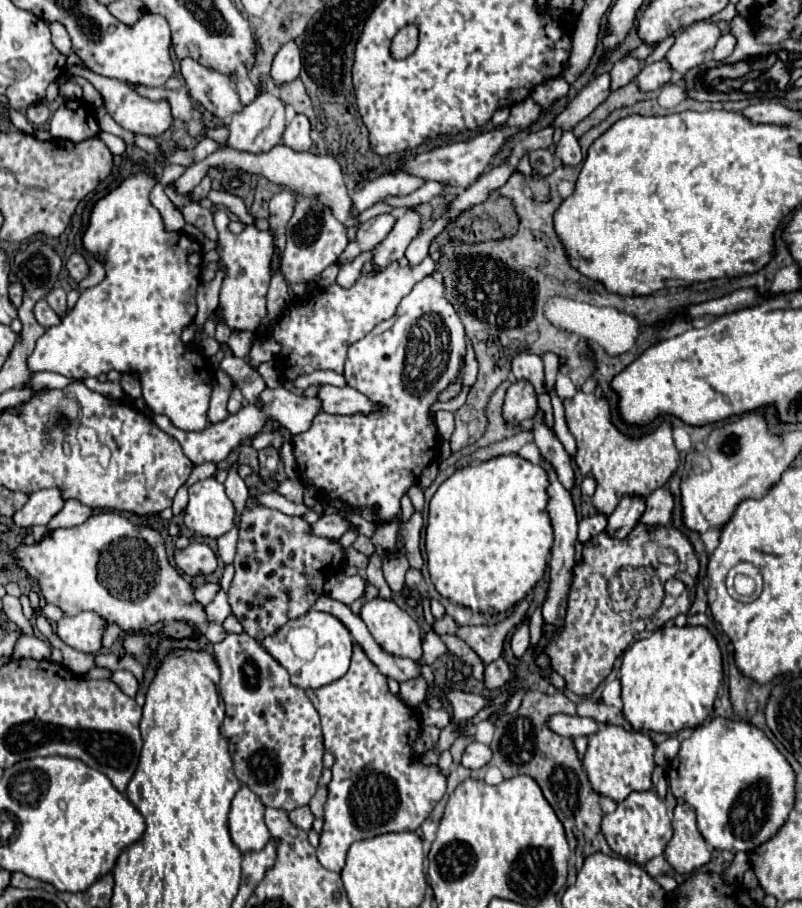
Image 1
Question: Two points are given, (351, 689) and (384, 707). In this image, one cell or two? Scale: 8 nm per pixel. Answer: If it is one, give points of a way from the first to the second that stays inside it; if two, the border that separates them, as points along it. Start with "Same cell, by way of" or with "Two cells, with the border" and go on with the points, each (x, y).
Same cell, by way of (364, 707)

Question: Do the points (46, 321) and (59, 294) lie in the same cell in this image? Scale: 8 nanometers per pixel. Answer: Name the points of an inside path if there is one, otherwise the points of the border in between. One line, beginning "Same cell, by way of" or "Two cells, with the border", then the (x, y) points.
Two cells, with the border (45, 299), (48, 302), (48, 305), (61, 318)

